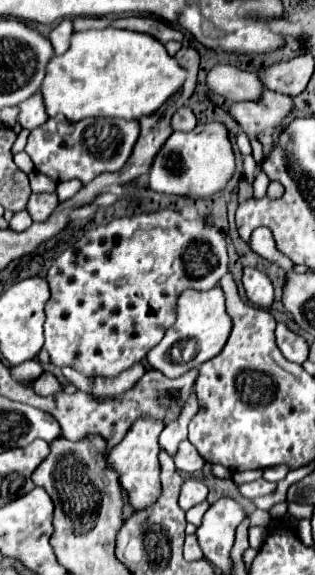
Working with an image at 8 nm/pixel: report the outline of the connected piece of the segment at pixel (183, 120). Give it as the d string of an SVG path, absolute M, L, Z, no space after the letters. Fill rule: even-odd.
M182 107L176 111L176 115L172 117L172 127L176 131L192 131L196 127L196 117L192 113L190 107Z

